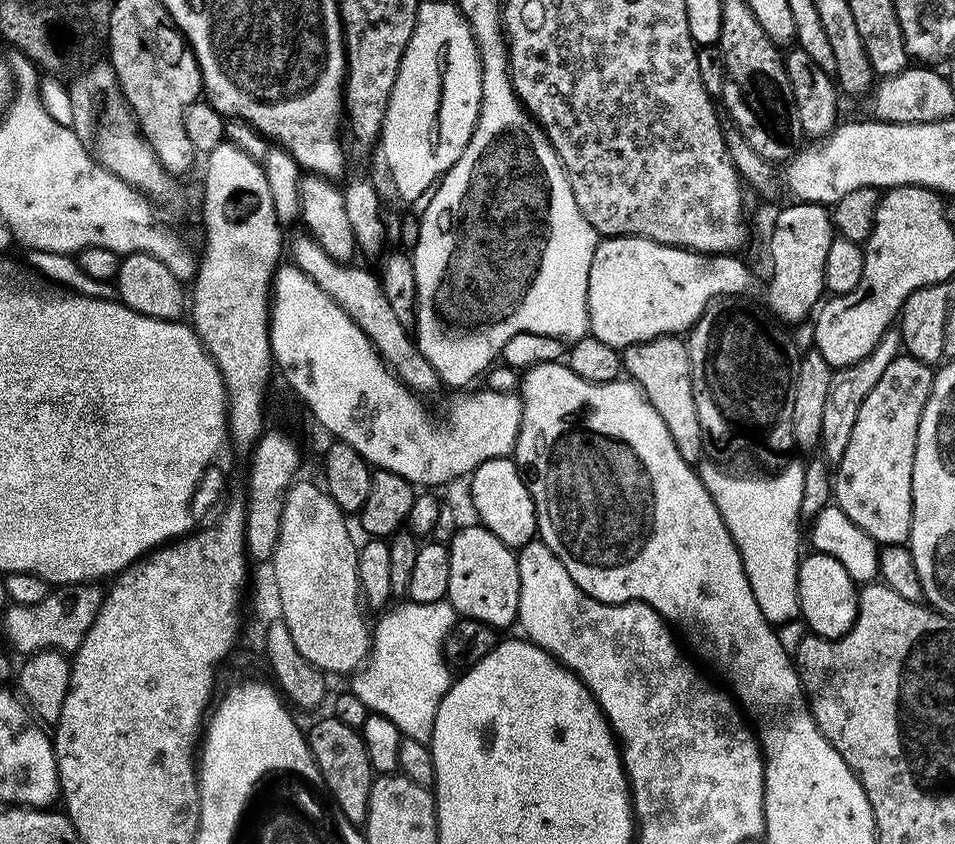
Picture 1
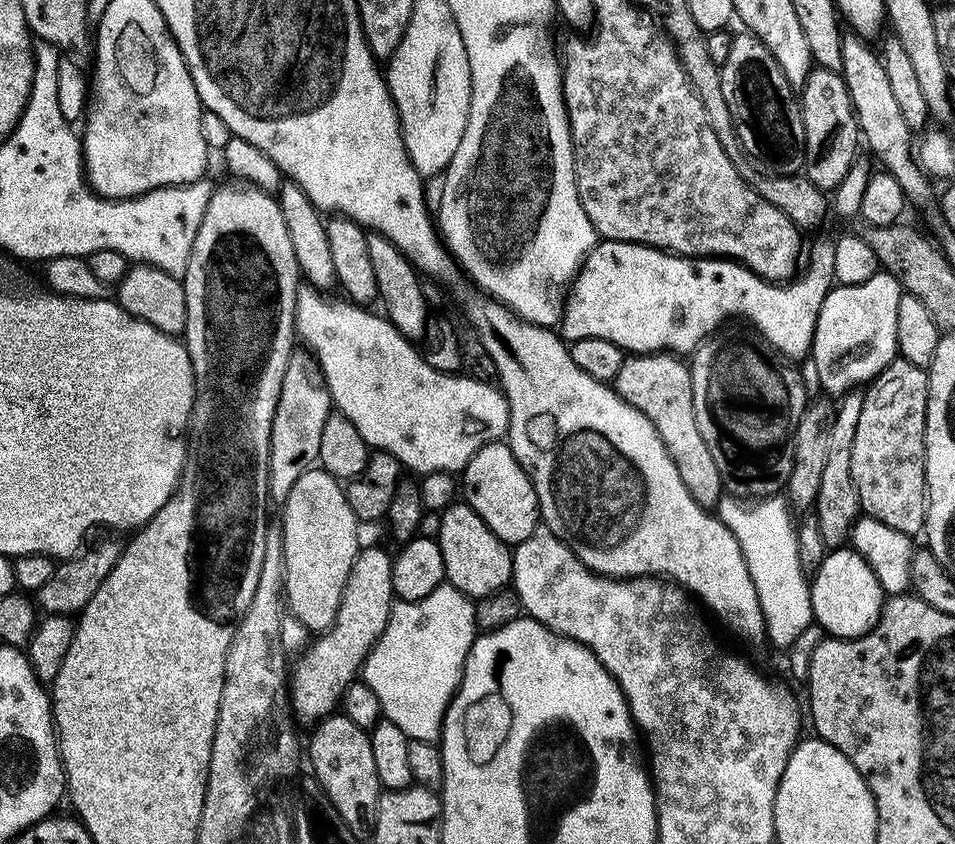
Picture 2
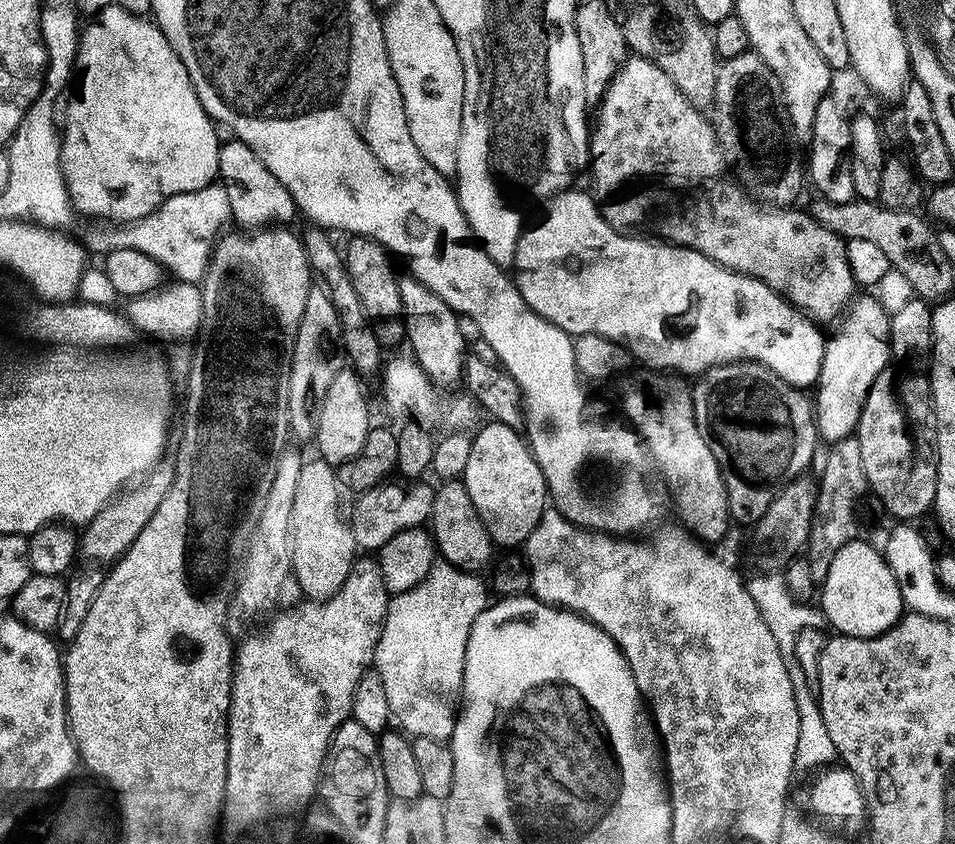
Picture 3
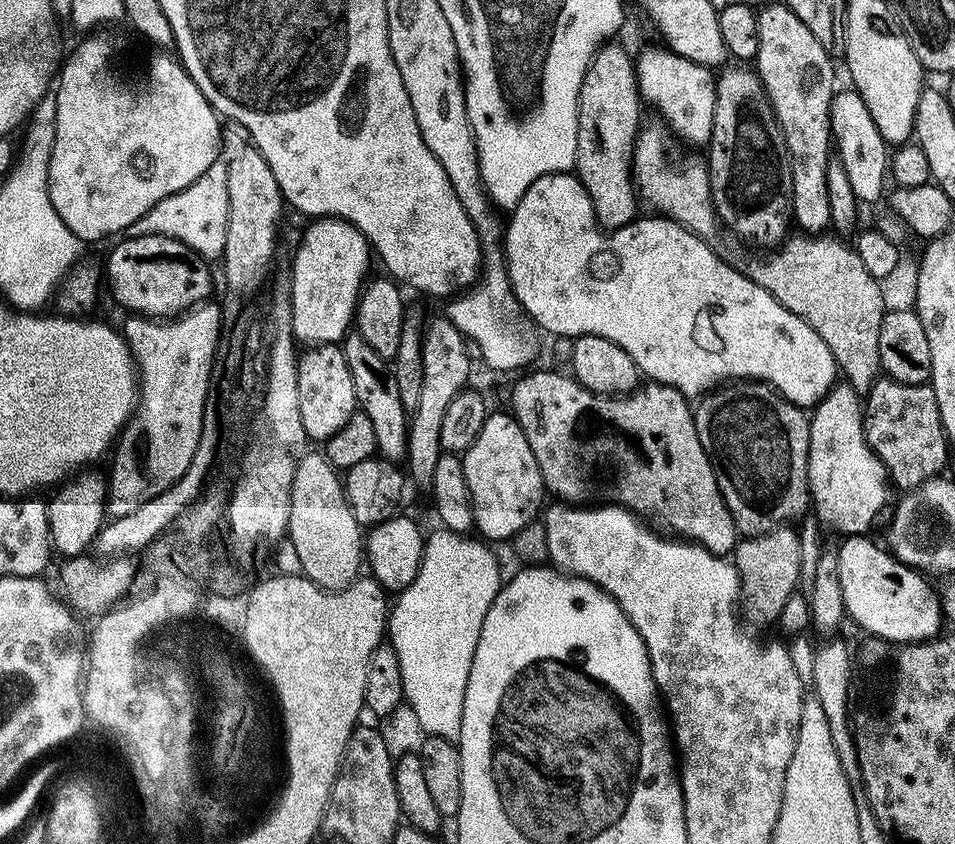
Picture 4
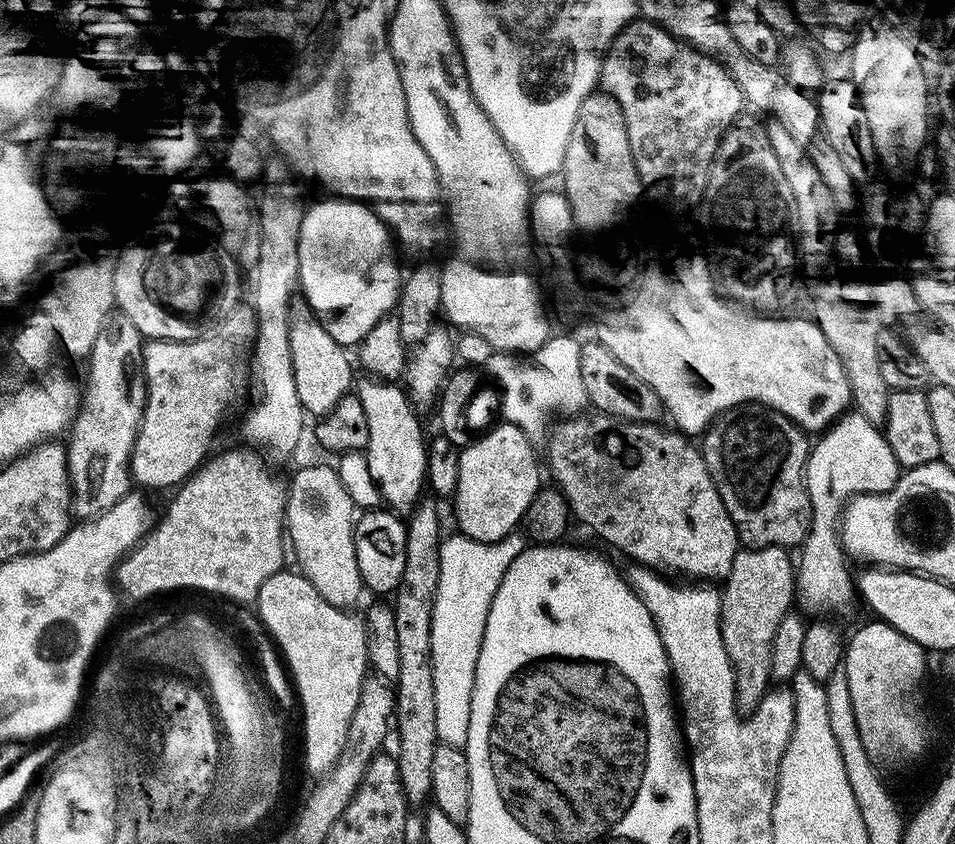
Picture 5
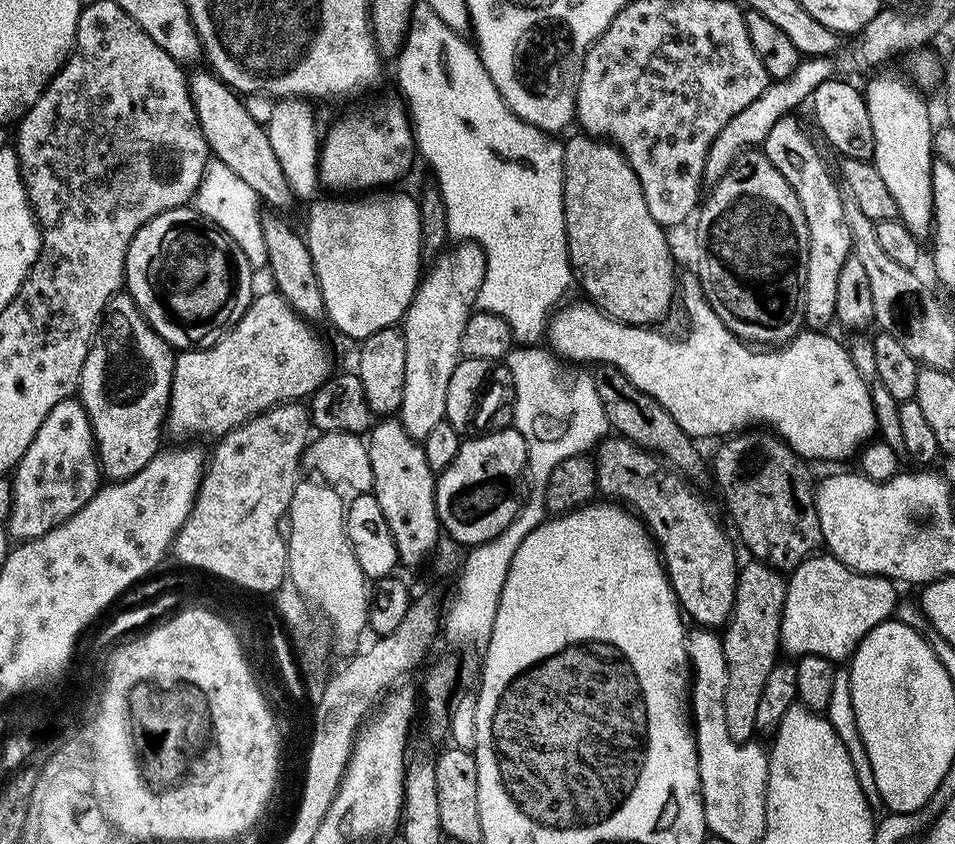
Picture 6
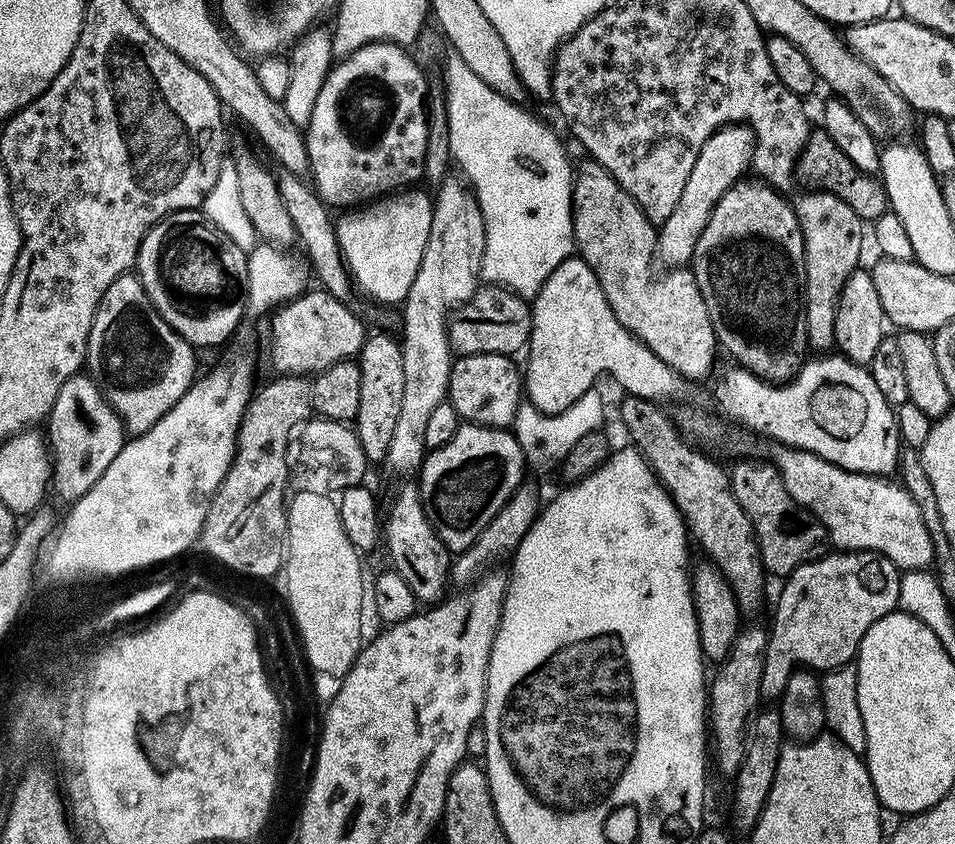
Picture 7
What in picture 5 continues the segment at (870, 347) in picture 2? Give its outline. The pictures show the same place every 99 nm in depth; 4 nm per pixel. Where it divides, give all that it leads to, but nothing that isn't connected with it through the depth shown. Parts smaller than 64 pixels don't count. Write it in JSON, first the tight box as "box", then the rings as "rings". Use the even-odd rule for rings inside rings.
{"box":[796,410,902,612],"rings":[[[850,410],[819,435],[811,445],[804,485],[811,502],[811,524],[796,560],[798,604],[810,612],[842,612],[856,602],[856,584],[844,564],[846,556],[839,539],[839,520],[844,506],[857,495],[886,493],[894,488],[902,469],[883,431]]]}

